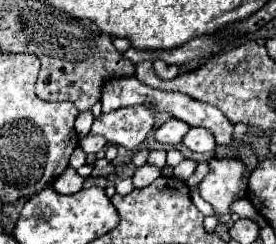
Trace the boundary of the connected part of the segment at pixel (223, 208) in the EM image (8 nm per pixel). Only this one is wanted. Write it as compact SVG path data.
M210 158L208 168L210 172L200 182L200 196L210 202L218 214L226 214L242 188L244 164L234 158Z

